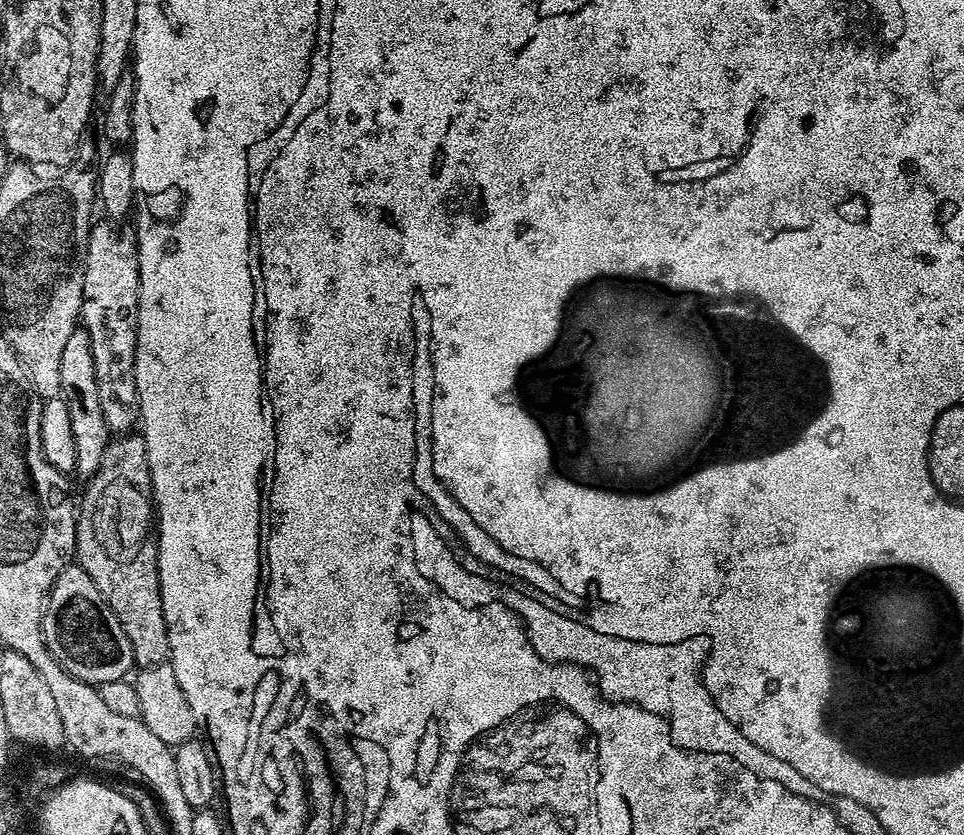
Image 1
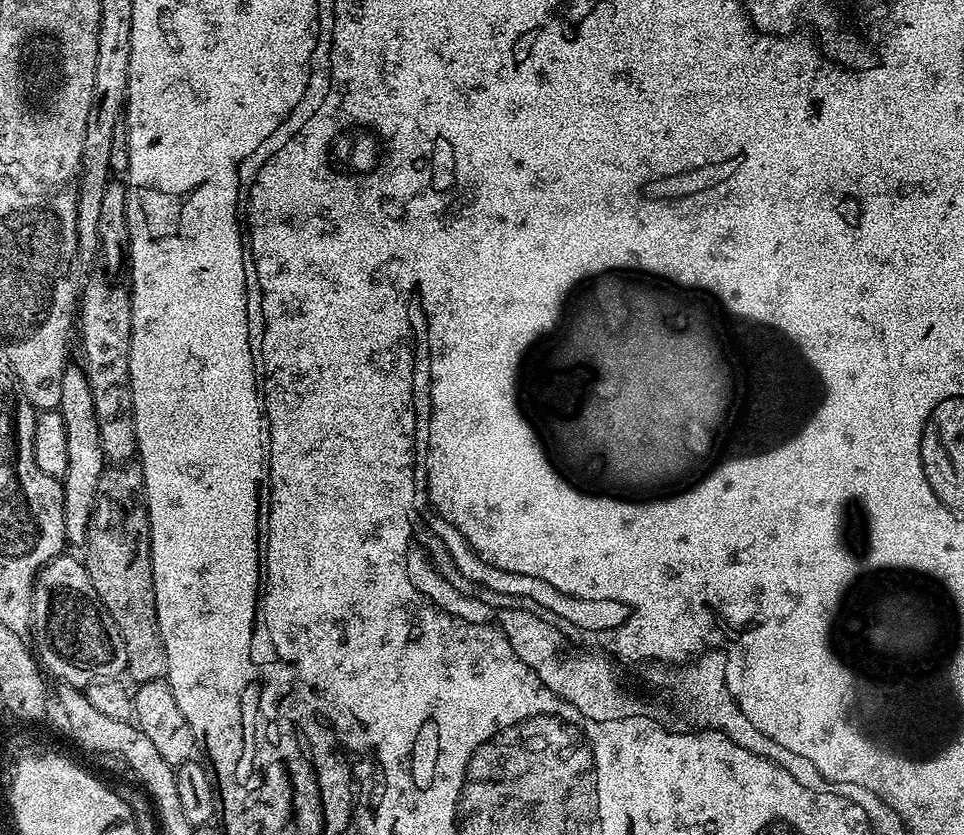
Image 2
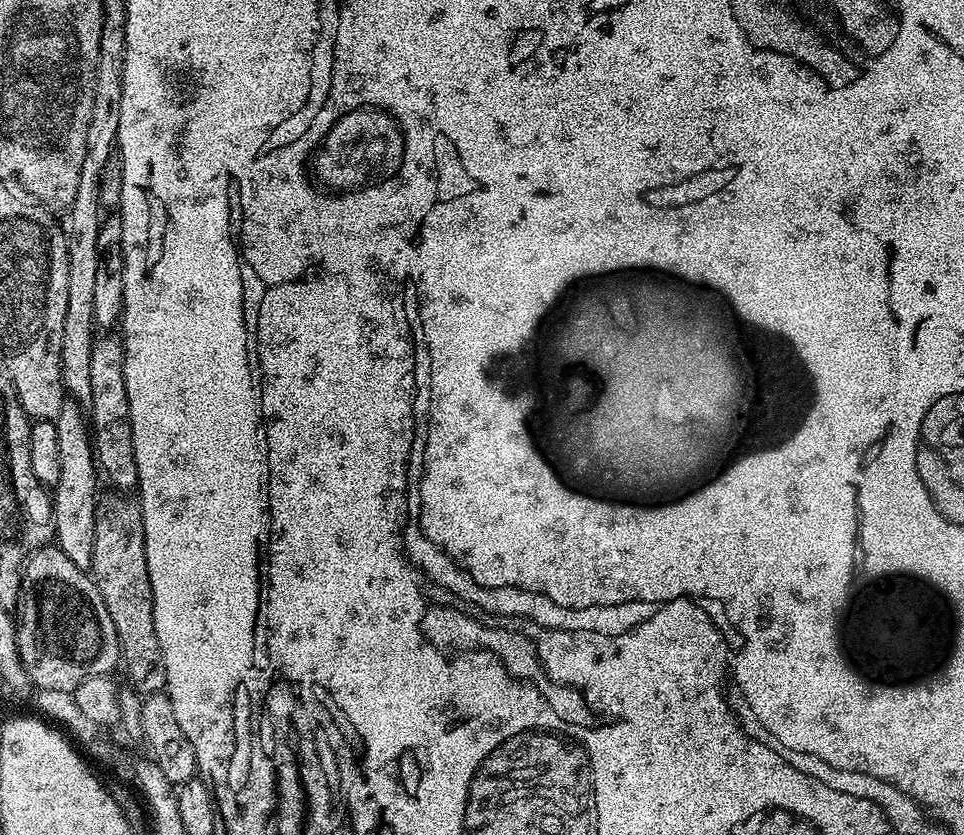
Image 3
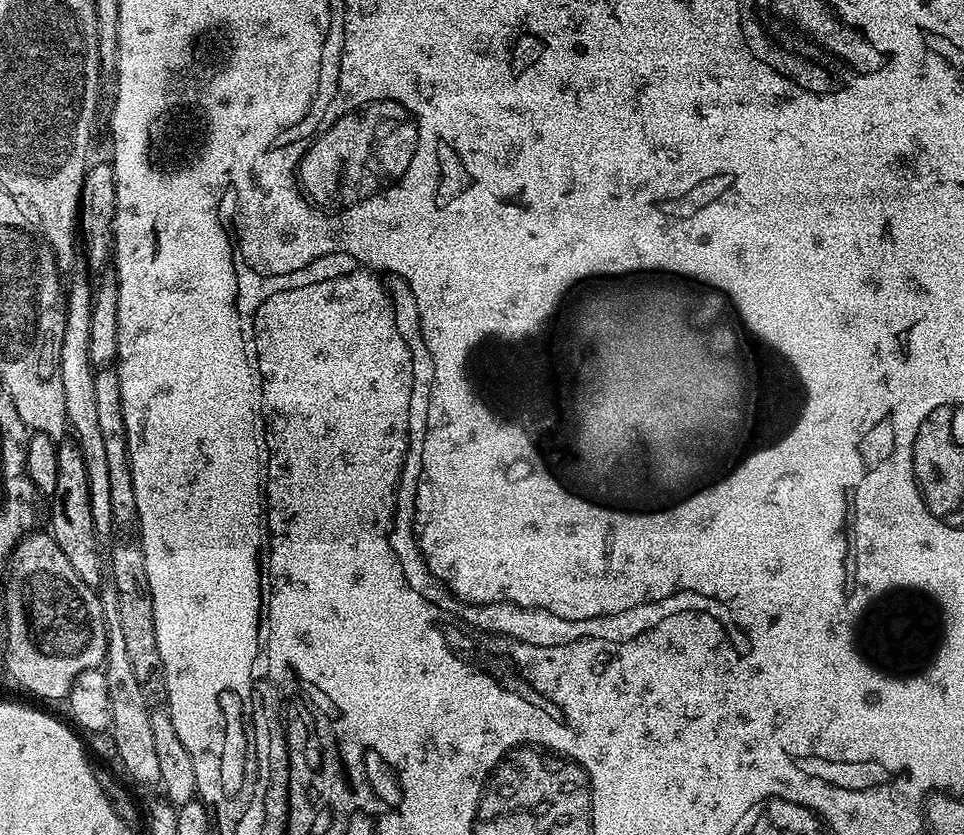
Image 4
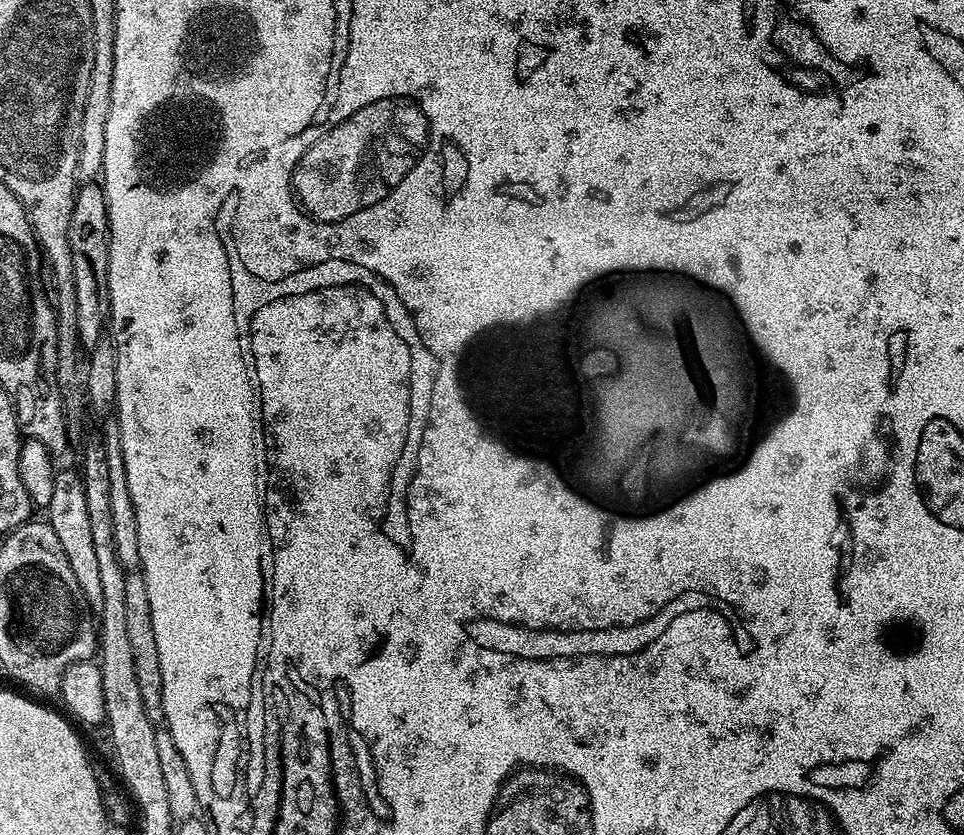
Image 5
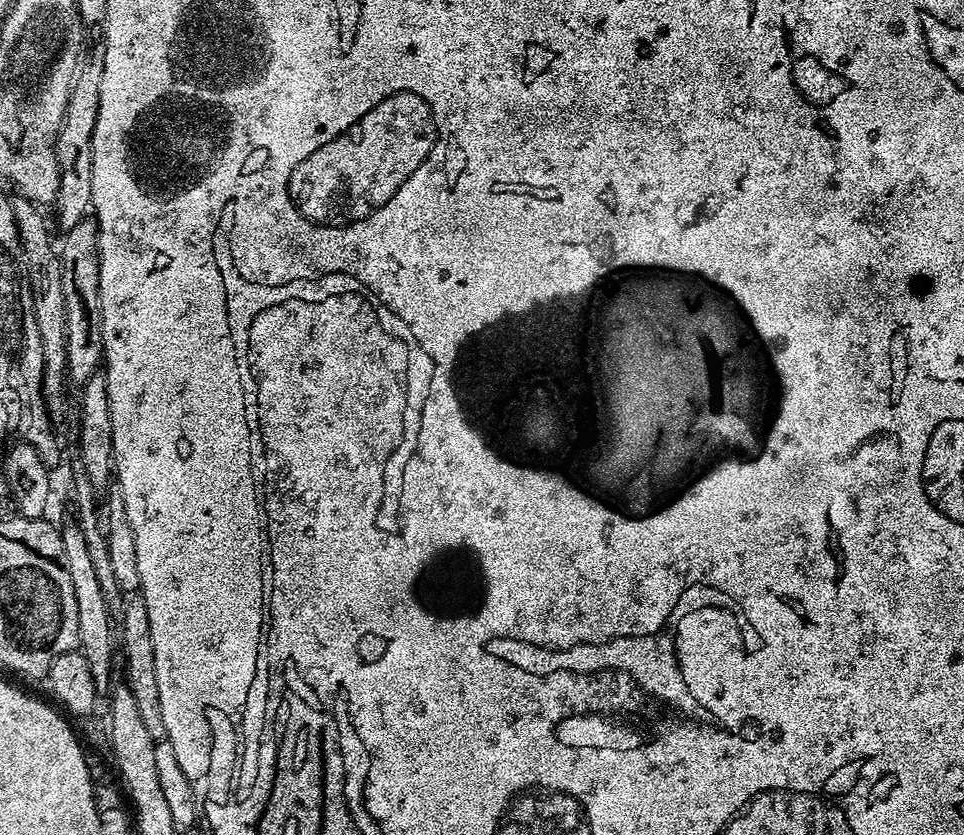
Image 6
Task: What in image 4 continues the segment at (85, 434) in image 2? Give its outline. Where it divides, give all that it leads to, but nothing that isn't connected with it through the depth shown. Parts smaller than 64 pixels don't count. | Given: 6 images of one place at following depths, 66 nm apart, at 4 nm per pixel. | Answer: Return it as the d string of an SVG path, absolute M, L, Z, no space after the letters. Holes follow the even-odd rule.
M75 442L61 443L57 447L56 453L58 454L58 483L55 484L54 490L50 493L50 500L52 500L50 535L54 538L54 542L58 542L58 550L62 550L62 554L66 554L66 558L70 561L70 567L78 574L78 578L82 578L82 582L86 582L86 586L99 589L105 579L106 568L105 565L104 568L100 565L102 545L96 540L94 518L90 515L90 482L86 482L86 462L82 462L80 447Z

